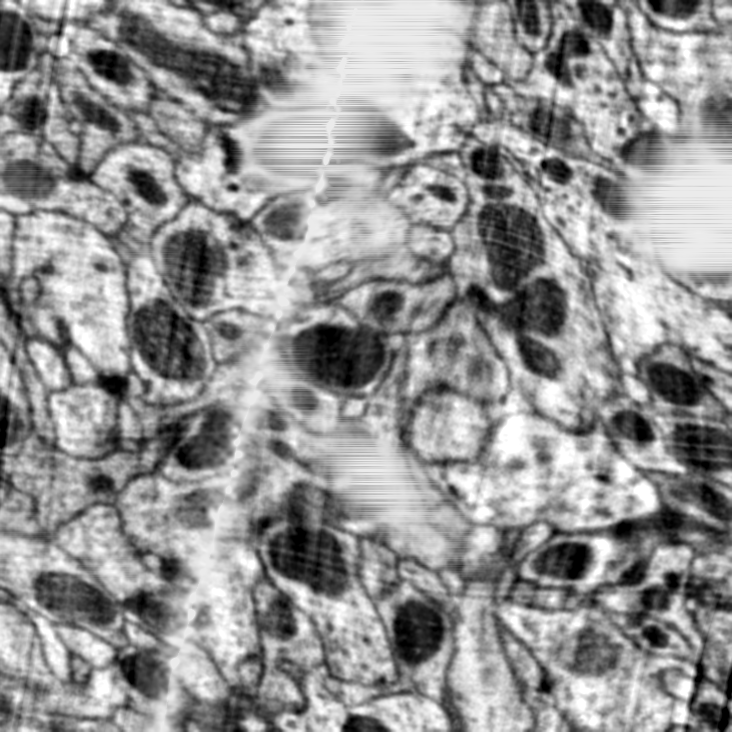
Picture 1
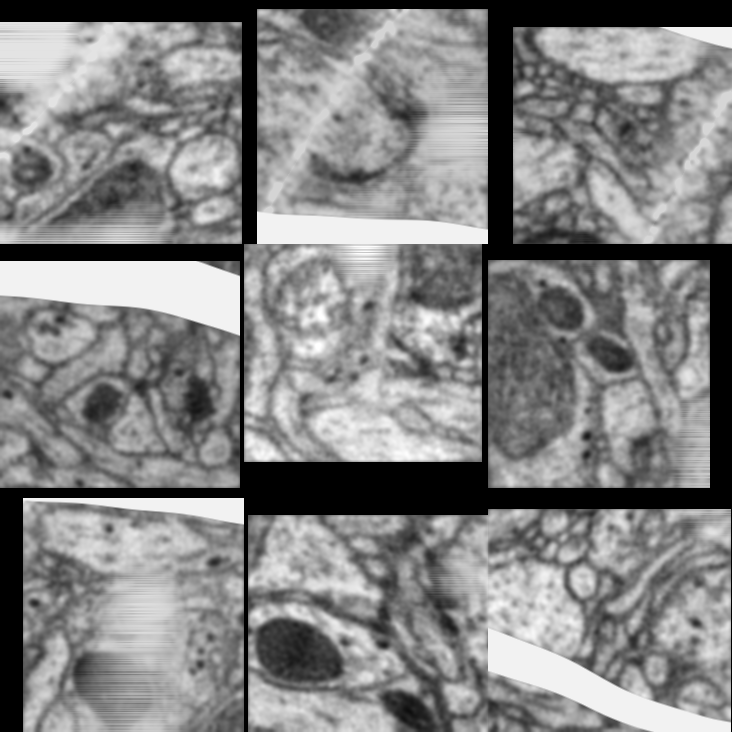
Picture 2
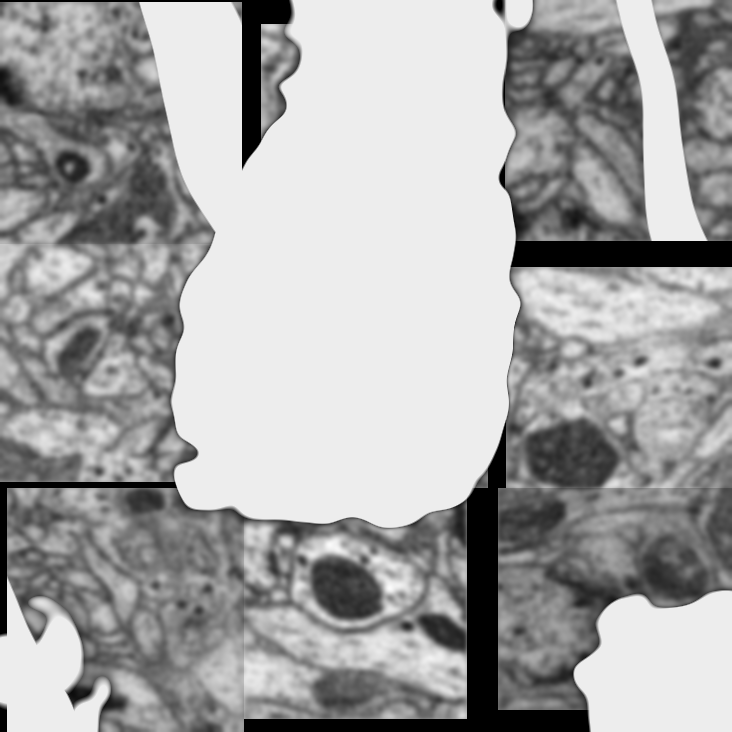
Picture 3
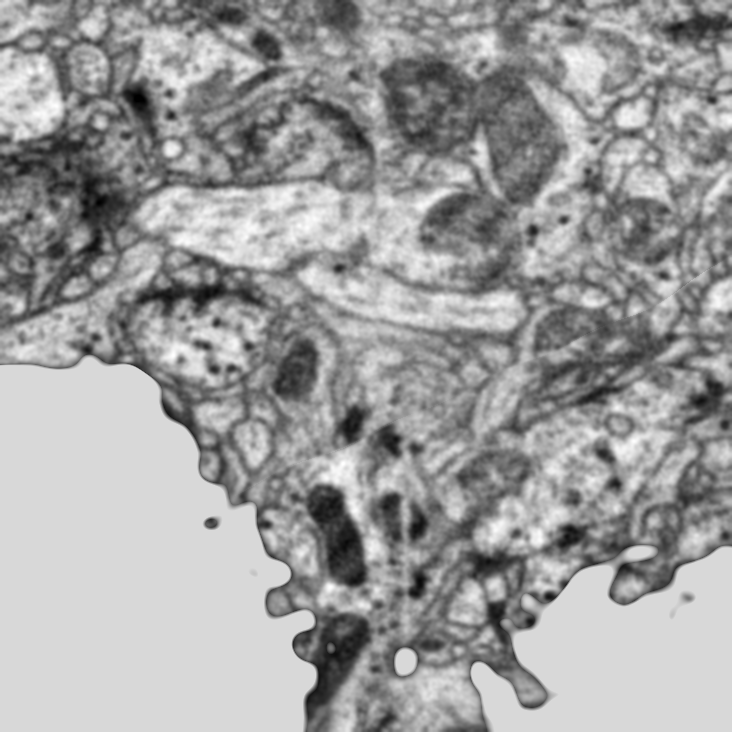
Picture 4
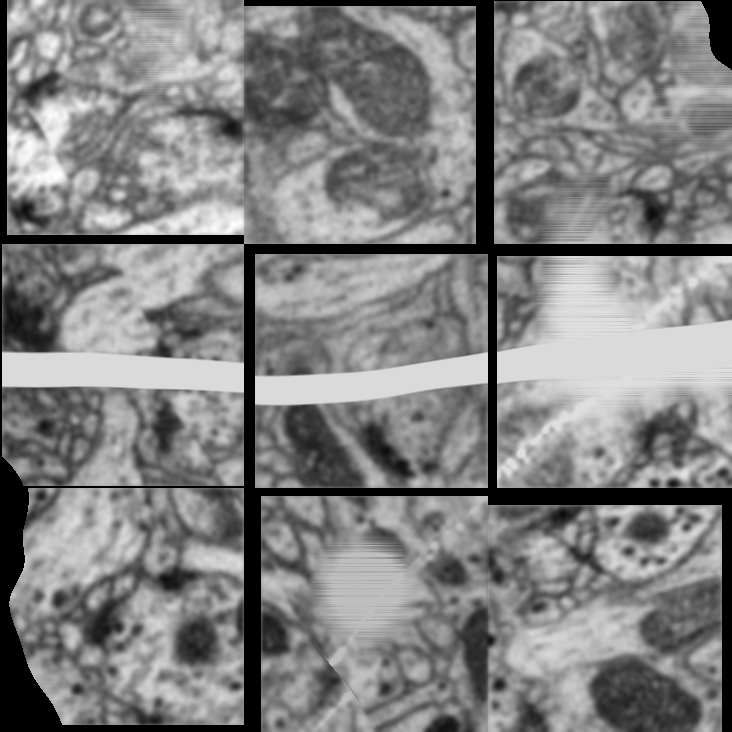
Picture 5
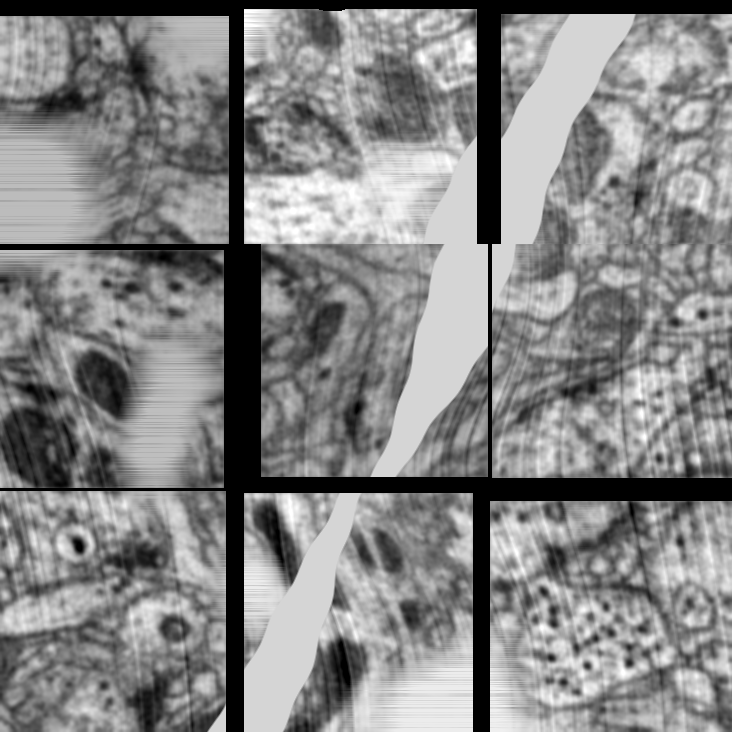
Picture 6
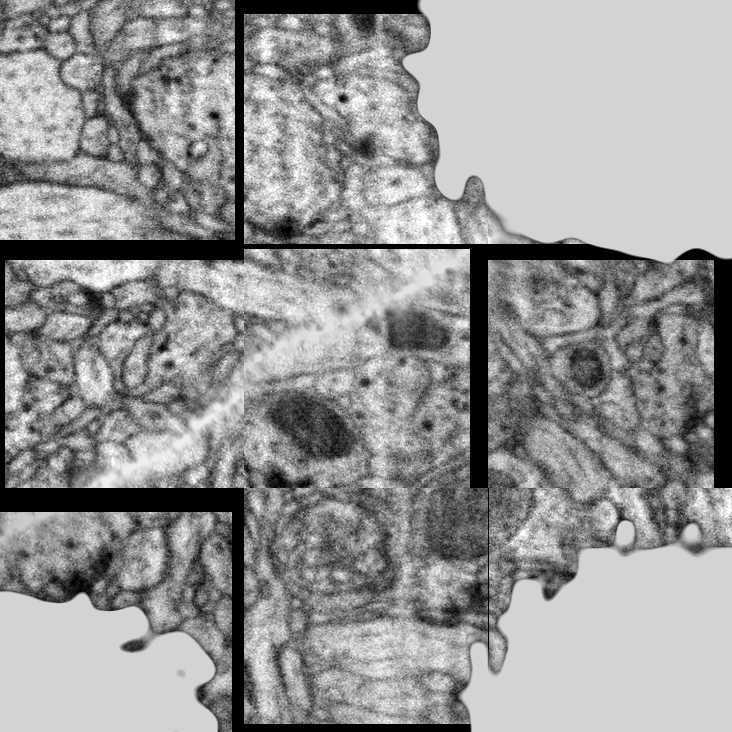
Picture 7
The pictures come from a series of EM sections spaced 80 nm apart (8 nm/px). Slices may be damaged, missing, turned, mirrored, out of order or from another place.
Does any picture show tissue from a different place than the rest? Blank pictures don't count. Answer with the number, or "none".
1

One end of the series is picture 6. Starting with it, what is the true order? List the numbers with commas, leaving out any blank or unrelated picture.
6, 4, 5, 3, 2, 7

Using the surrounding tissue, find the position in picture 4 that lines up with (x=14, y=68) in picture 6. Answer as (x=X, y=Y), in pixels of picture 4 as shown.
(x=0, y=106)

